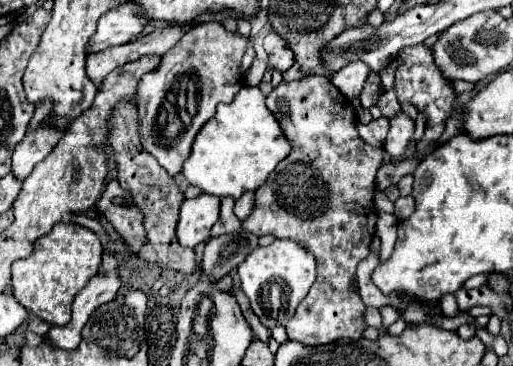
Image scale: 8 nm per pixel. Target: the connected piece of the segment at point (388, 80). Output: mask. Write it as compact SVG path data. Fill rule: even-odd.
M396 58L380 72L382 85L386 92L393 89L395 69L397 69L400 64L401 60L399 58Z

